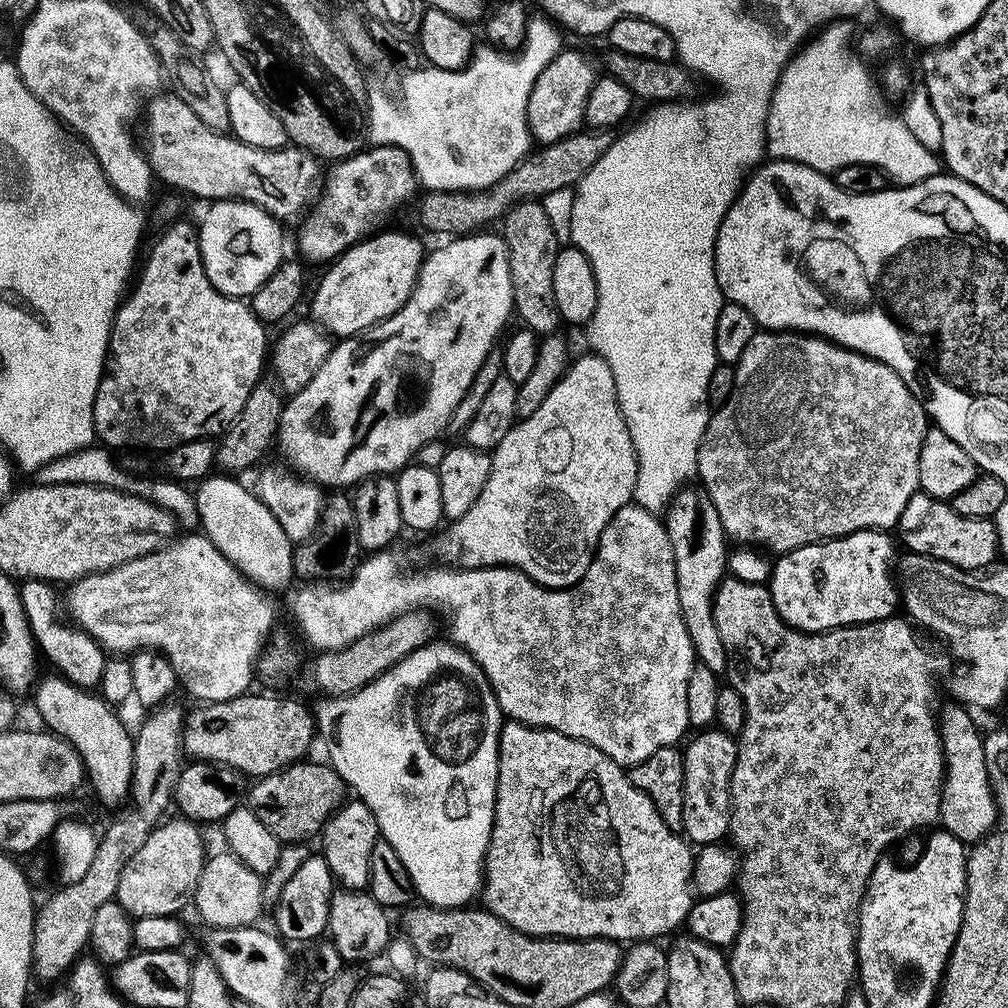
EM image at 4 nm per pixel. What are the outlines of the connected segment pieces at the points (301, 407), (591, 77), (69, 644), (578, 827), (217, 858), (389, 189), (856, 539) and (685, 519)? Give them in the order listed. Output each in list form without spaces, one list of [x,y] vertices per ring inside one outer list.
[[[481,230],[467,236],[457,236],[449,239],[447,241],[449,244],[444,244],[441,248],[434,249],[433,252],[431,249],[424,257],[424,265],[420,268],[416,285],[406,303],[389,320],[367,328],[359,336],[341,339],[328,353],[326,362],[322,362],[318,374],[314,374],[314,378],[310,378],[306,387],[301,392],[295,393],[285,403],[280,415],[278,448],[280,444],[281,454],[289,460],[287,463],[303,479],[312,481],[313,484],[324,490],[348,490],[371,476],[399,473],[401,468],[413,463],[415,454],[420,447],[425,446],[426,442],[437,439],[447,429],[454,410],[458,410],[458,402],[462,402],[462,398],[466,398],[466,394],[472,389],[472,383],[478,370],[484,365],[488,355],[497,347],[501,337],[505,335],[504,327],[507,326],[508,319],[513,319],[514,316],[507,242],[503,235],[491,236],[490,233],[491,231]]]
[[[561,50],[538,74],[534,81],[534,90],[530,90],[530,98],[526,102],[526,122],[528,134],[537,145],[545,146],[558,142],[562,138],[572,136],[585,127],[586,100],[594,90],[598,68],[584,52],[568,52]]]
[[[25,579],[23,583],[19,585],[20,601],[24,607],[24,613],[28,616],[28,625],[32,627],[32,639],[36,641],[39,651],[53,664],[55,671],[61,676],[65,676],[71,684],[77,684],[79,688],[85,690],[92,690],[97,687],[102,678],[102,670],[104,669],[104,661],[106,659],[106,653],[103,648],[100,647],[100,643],[93,638],[89,632],[83,632],[80,628],[73,626],[71,623],[63,624],[60,621],[60,612],[62,616],[62,600],[56,597],[56,592],[51,583],[47,580],[30,580]]]
[[[508,720],[501,728],[494,826],[488,853],[484,855],[482,904],[487,911],[502,918],[502,922],[531,936],[557,936],[563,940],[602,938],[617,942],[652,942],[660,938],[656,936],[664,936],[687,921],[688,911],[694,903],[693,863],[694,852],[689,841],[683,835],[670,831],[666,822],[662,822],[658,810],[654,810],[654,802],[639,792],[630,782],[627,771],[615,764],[609,756],[602,754],[602,750],[590,746],[585,740],[575,740],[549,728],[531,728],[529,724],[517,720]]]
[[[221,850],[207,857],[204,869],[198,878],[198,886],[194,897],[194,908],[205,920],[209,929],[246,927],[255,925],[260,910],[265,907],[263,900],[263,881],[261,876],[254,874],[246,862],[242,862],[233,852]]]
[[[392,142],[380,144],[377,148],[365,147],[355,156],[335,161],[329,168],[332,169],[329,172],[327,169],[323,177],[320,195],[303,217],[300,233],[296,236],[299,255],[309,265],[331,265],[346,249],[373,235],[391,212],[398,211],[412,195],[417,195],[418,181],[412,170],[412,161],[407,152]]]
[[[867,528],[866,530],[858,530],[849,536],[839,536],[833,540],[820,540],[817,544],[807,544],[801,548],[795,548],[783,553],[777,559],[780,561],[777,564],[775,561],[770,568],[772,601],[780,617],[792,628],[797,628],[799,632],[829,632],[832,628],[851,628],[853,624],[873,624],[876,620],[889,619],[895,613],[892,611],[898,608],[898,588],[894,583],[894,561],[897,559],[898,551],[896,552],[897,545],[894,543],[894,540],[894,545],[892,545],[892,540],[888,536],[891,535],[887,531]]]
[[[685,486],[672,497],[666,509],[666,527],[670,546],[674,550],[674,570],[678,582],[678,606],[682,610],[682,622],[686,622],[686,634],[690,634],[692,651],[699,663],[710,666],[717,674],[727,673],[726,646],[722,646],[722,634],[718,634],[718,622],[714,620],[714,598],[721,580],[725,579],[730,555],[730,541],[724,534],[724,527],[718,518],[718,510],[710,498],[699,487]]]

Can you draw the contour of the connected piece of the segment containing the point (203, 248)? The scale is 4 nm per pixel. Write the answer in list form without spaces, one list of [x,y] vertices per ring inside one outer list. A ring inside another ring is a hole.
[[[218,200],[211,205],[212,208],[204,216],[204,221],[199,221],[198,231],[200,234],[200,253],[204,259],[204,269],[210,278],[210,282],[220,292],[225,292],[228,296],[238,296],[241,298],[251,297],[254,290],[258,290],[258,286],[262,286],[262,282],[266,282],[266,278],[270,278],[270,274],[274,274],[274,270],[280,265],[284,252],[284,236],[280,233],[281,225],[273,216],[263,212],[258,206],[247,204],[244,200]]]

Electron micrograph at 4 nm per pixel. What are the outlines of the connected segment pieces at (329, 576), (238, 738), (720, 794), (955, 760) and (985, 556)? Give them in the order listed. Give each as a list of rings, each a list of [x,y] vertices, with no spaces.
[[[332,494],[324,501],[316,531],[292,550],[292,571],[304,582],[340,582],[353,575],[362,559],[358,542],[358,526],[354,522],[351,499],[344,494]]]
[[[252,695],[213,700],[189,711],[180,736],[183,755],[236,768],[245,778],[269,776],[301,763],[312,748],[312,739],[318,736],[313,709],[292,696]]]
[[[716,726],[697,731],[695,735],[682,748],[686,770],[682,832],[696,846],[720,844],[728,836],[732,817],[732,775],[738,758],[738,740],[735,735]]]
[[[956,702],[949,705],[938,716],[940,741],[944,746],[944,791],[940,793],[940,824],[943,831],[971,846],[983,840],[996,825],[996,803],[986,774],[981,729],[976,729],[971,716],[973,713],[967,707]]]
[[[918,491],[912,495],[910,502],[906,502],[906,510],[902,510],[900,515],[899,532],[899,543],[904,543],[908,552],[950,562],[962,570],[988,570],[998,560],[998,534],[991,519],[966,518],[955,512],[949,501],[939,500],[926,492]]]

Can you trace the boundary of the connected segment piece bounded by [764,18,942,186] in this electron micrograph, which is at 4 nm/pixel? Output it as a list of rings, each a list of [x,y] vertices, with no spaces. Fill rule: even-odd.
[[[841,18],[823,25],[785,64],[766,109],[764,144],[768,147],[767,155],[773,160],[798,162],[825,174],[835,174],[842,166],[874,166],[896,186],[917,184],[937,175],[942,168],[937,153],[922,146],[899,115],[888,112],[881,89],[874,80],[872,85],[868,77],[869,65],[853,49],[853,53],[848,49],[854,44],[854,32],[852,36],[852,24],[848,20],[851,19]]]

